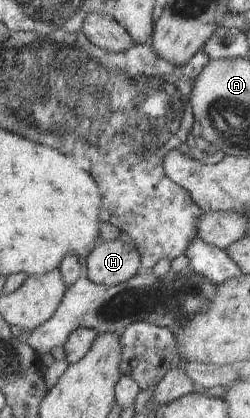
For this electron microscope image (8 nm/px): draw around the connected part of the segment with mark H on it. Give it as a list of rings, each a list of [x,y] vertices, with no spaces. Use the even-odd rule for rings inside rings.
[[[120,238],[98,243],[87,255],[86,269],[85,277],[103,286],[124,283],[143,271],[134,245]]]

